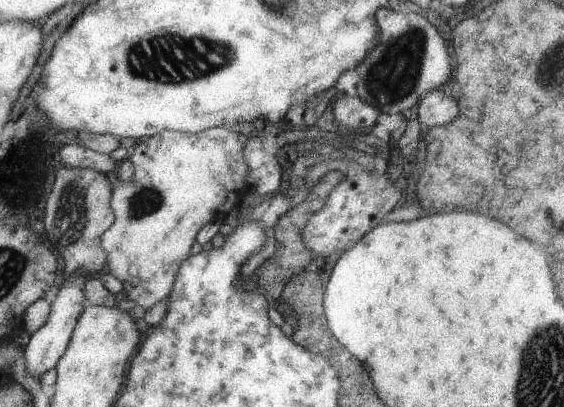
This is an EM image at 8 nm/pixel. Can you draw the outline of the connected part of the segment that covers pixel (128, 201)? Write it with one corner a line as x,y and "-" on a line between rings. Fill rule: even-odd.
210,127
197,133
185,133
182,131
167,131
163,130
158,134
147,137
147,140
139,142
132,147
126,158
133,164
133,175
126,182
118,182
110,192
109,207
111,208
114,220
111,227
101,234
99,245
106,255
106,267
104,272
110,276
117,278
121,282
125,297
133,302
133,305
140,306
145,311
151,307
155,302
163,300
165,296
169,295
174,282
174,275
181,262
188,258
189,250
194,242
195,236
201,226
208,224
215,219
223,219
228,210
233,206
239,206
246,195
246,187
242,184
246,176
246,165
242,158
243,136
237,137
236,133
229,132
221,127

